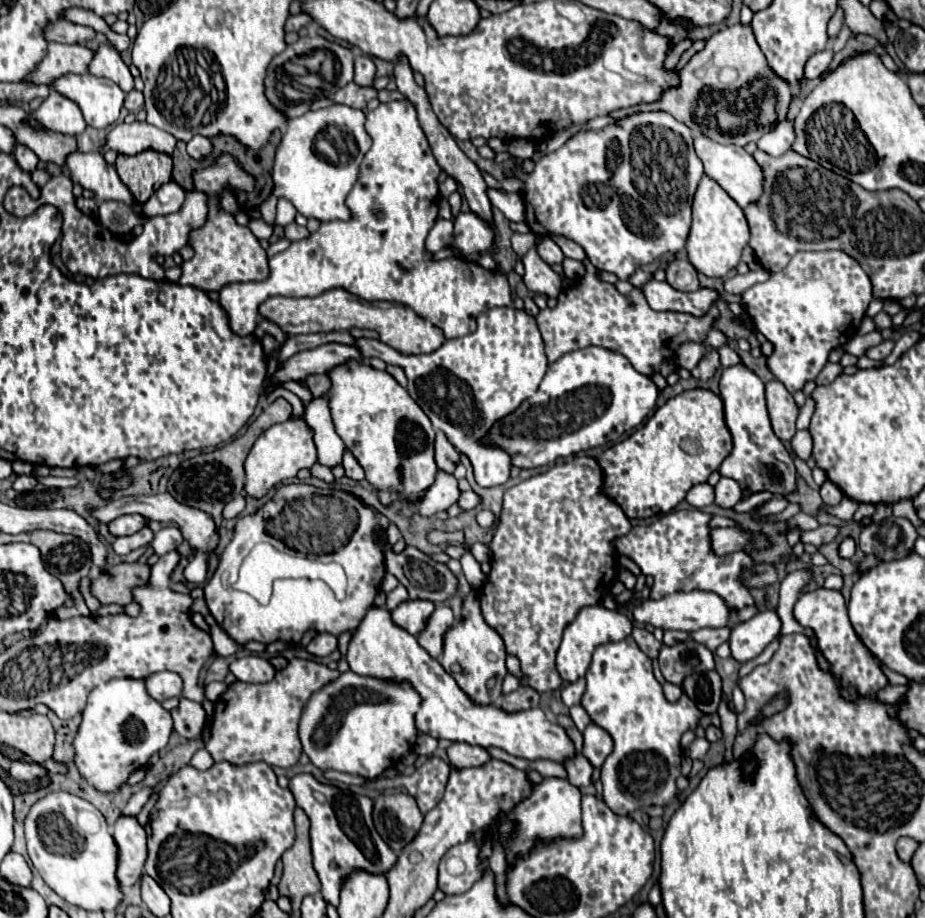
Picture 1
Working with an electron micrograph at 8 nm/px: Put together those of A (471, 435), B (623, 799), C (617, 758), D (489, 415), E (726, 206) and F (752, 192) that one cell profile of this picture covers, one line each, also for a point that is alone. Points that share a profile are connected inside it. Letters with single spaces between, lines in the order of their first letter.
A D
B C
E
F

